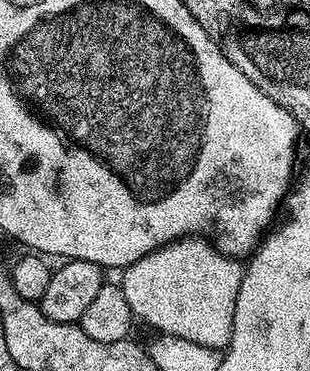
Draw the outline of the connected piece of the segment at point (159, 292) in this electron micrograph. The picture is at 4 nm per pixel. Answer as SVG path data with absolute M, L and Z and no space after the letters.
M186 237L184 239L176 239L174 243L164 243L158 251L147 253L147 257L143 257L139 261L135 261L127 268L124 268L122 279L119 279L119 286L123 297L127 297L127 305L131 305L131 313L134 320L146 323L149 327L154 327L154 332L162 335L174 335L181 337L186 341L193 341L198 345L205 345L208 349L224 352L228 348L231 341L231 333L235 325L235 301L239 297L239 285L241 284L241 277L243 274L243 267L240 262L232 255L225 255L218 247L214 247L208 239L204 237Z

